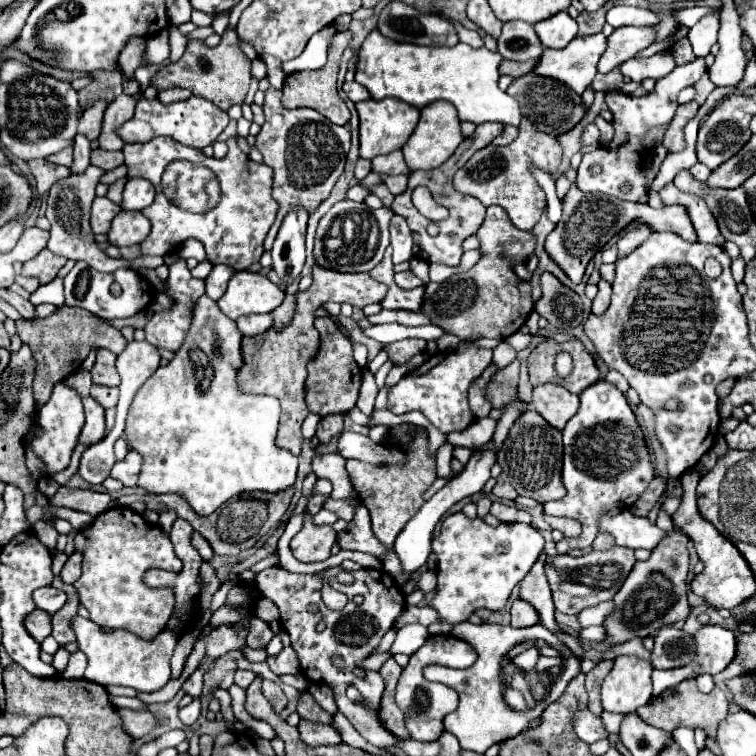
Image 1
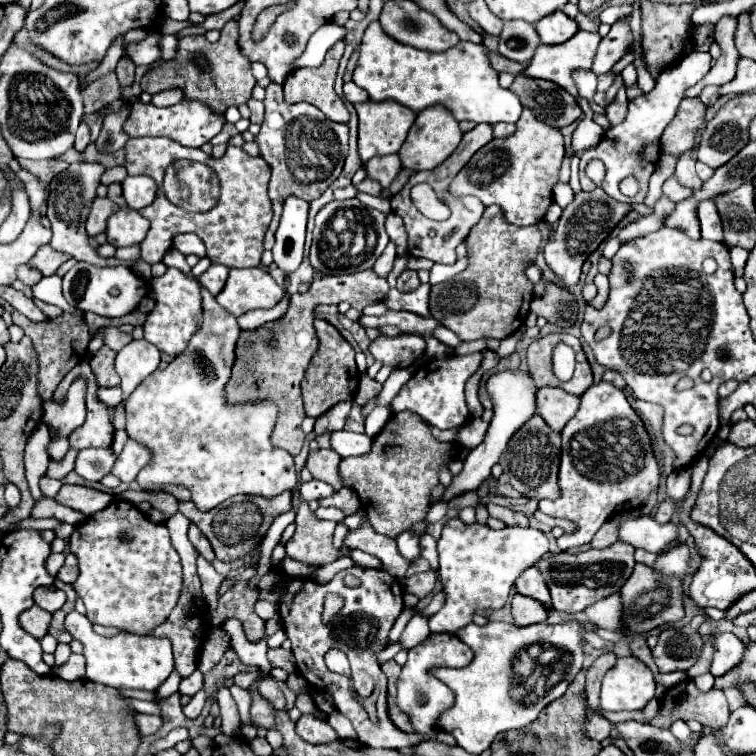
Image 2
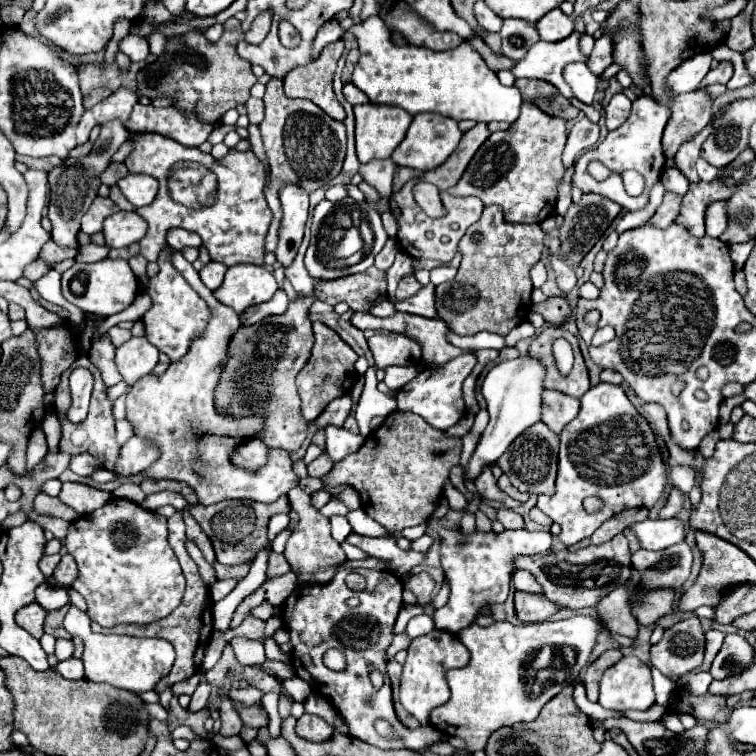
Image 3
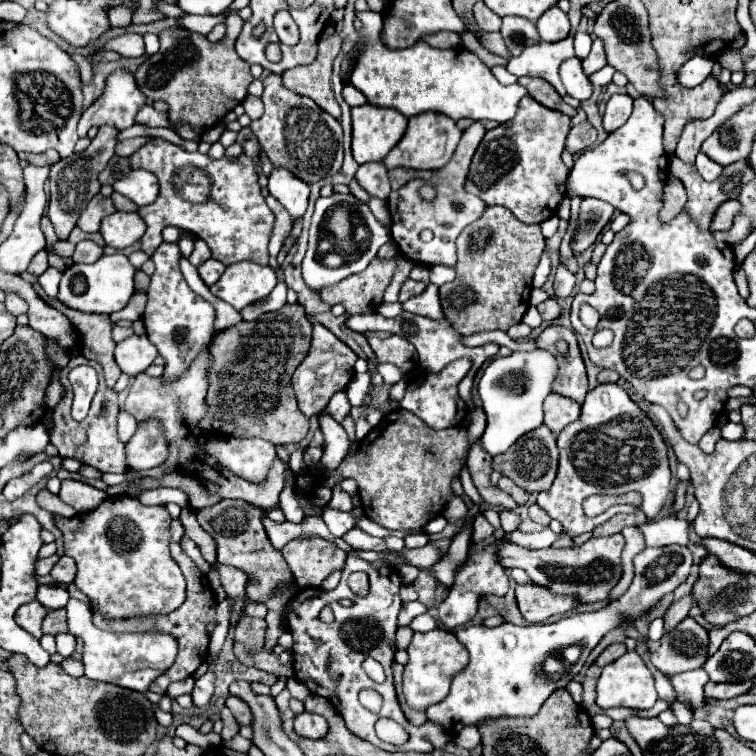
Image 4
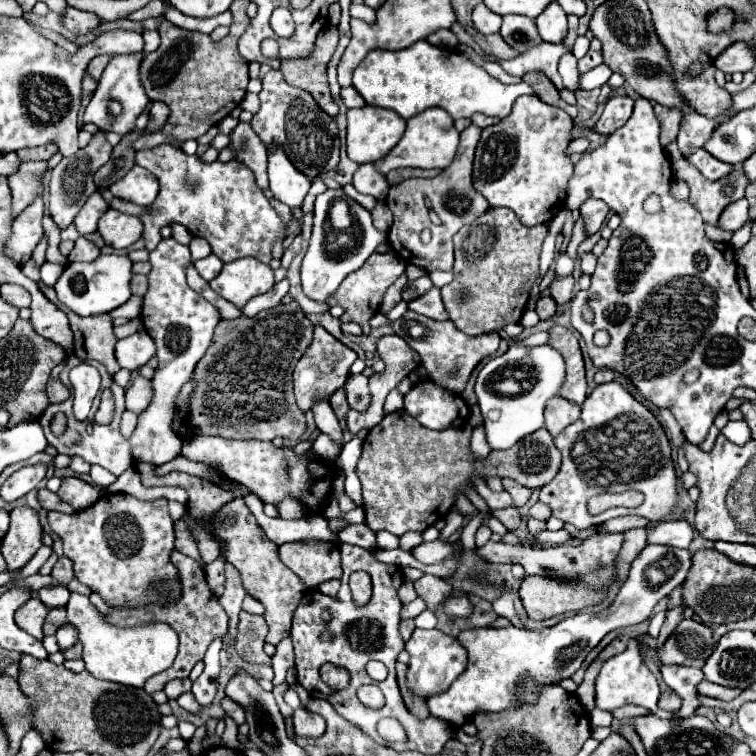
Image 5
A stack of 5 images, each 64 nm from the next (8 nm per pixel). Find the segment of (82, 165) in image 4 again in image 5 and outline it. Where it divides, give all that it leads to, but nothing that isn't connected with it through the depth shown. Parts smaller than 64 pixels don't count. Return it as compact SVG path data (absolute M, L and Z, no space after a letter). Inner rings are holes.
M98 130L90 144L82 150L76 152L76 156L70 156L70 158L62 158L58 162L58 166L52 170L52 180L50 180L50 218L56 222L56 226L60 230L68 228L76 214L80 212L80 208L86 204L86 200L98 190L98 186L94 184L94 174L98 168L102 168L108 160L110 160L110 154L112 154L112 144L106 140L106 132L104 130Z

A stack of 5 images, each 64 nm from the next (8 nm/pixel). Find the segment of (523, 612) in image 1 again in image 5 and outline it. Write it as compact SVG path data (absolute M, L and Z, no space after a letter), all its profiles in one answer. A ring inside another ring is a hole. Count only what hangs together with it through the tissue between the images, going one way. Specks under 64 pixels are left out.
M526 576L518 588L518 594L520 594L522 606L528 614L528 618L532 618L532 620L546 620L546 618L552 618L556 614L578 612L578 610L592 606L592 604L598 604L606 598L604 590L596 592L596 590L584 588L582 584L568 584L566 580L548 580L544 576Z

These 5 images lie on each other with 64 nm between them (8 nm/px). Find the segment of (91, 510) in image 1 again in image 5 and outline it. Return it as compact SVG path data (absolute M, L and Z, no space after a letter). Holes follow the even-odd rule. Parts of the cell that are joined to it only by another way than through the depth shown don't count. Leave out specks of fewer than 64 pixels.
M64 478L62 486L58 490L58 496L72 504L76 510L84 510L90 508L92 504L96 504L96 500L102 496L100 490L80 478Z

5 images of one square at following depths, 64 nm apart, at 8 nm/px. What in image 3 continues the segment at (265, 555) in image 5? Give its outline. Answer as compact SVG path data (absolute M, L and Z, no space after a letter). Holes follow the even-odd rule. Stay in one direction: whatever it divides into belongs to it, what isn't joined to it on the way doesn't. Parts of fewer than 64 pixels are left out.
M284 494L276 502L270 502L270 504L252 502L252 500L228 500L228 502L220 502L216 506L208 506L208 508L198 506L198 504L186 504L186 510L194 516L194 520L200 524L204 534L210 538L218 562L244 564L244 562L252 562L256 558L256 552L260 550L260 546L264 546L268 520L274 514L290 512L290 502L288 502L288 496ZM240 522L250 522L252 530L244 532L244 528L242 528L244 524L240 524ZM272 552L270 556L270 564L268 564L268 578L274 578L274 576L282 576L290 570L290 564L284 556L278 556ZM268 638L268 640L266 640L266 656L268 656L268 660L290 662L290 654L282 652L282 650L280 650L280 646L278 646L278 644L276 644L272 638Z

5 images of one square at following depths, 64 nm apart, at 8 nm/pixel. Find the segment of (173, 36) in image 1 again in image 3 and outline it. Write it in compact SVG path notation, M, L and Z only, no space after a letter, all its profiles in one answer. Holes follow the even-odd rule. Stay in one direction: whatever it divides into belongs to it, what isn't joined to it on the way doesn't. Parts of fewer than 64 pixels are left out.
M154 32L152 36L148 36L148 42L150 42L150 48L152 48L152 54L154 56L162 56L164 50L166 50L168 38L164 34L160 34L160 32Z

